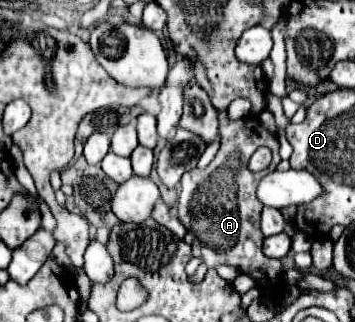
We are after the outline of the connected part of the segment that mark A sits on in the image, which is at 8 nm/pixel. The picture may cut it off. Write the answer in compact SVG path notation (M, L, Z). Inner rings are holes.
M219 112L221 126L221 148L217 156L211 160L207 168L193 168L181 178L181 194L177 200L177 216L183 226L199 240L201 258L207 268L217 268L221 264L229 264L237 268L241 274L247 274L255 280L259 290L281 290L287 286L283 280L281 260L267 258L261 250L263 232L259 230L259 214L263 204L257 200L255 190L265 172L249 172L247 162L251 154L259 146L267 146L273 152L273 162L269 170L279 164L279 140L275 134L263 128L257 118L241 118L237 122L229 122L225 112Z

